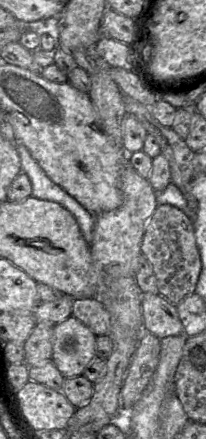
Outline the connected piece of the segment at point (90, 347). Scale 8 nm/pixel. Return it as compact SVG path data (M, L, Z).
M74 316L54 326L51 360L64 378L80 376L97 356L96 335Z

